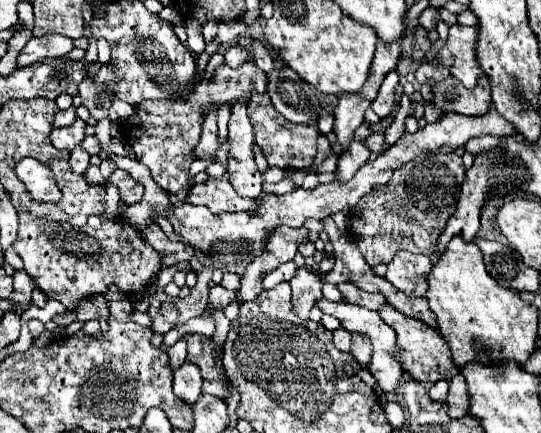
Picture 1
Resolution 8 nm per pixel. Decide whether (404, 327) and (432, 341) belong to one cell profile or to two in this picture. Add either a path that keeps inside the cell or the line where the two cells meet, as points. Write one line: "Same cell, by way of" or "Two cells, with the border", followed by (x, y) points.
Same cell, by way of (419, 335)

